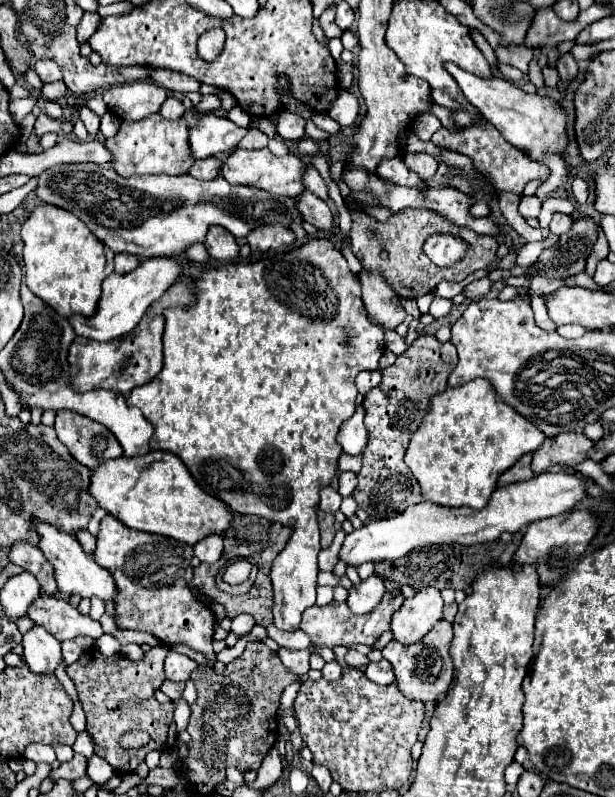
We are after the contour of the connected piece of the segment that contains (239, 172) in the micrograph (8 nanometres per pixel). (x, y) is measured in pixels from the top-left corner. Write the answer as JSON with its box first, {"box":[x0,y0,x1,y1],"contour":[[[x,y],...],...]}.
{"box":[221,147,307,197],"contour":[[[267,147],[265,149],[235,149],[227,161],[225,167],[221,169],[221,175],[233,183],[233,185],[255,185],[255,187],[263,187],[265,191],[271,191],[273,195],[287,195],[287,197],[299,197],[305,191],[303,185],[303,175],[307,171],[307,163],[299,157],[299,155],[285,155],[285,157],[277,157],[273,155]]]}

